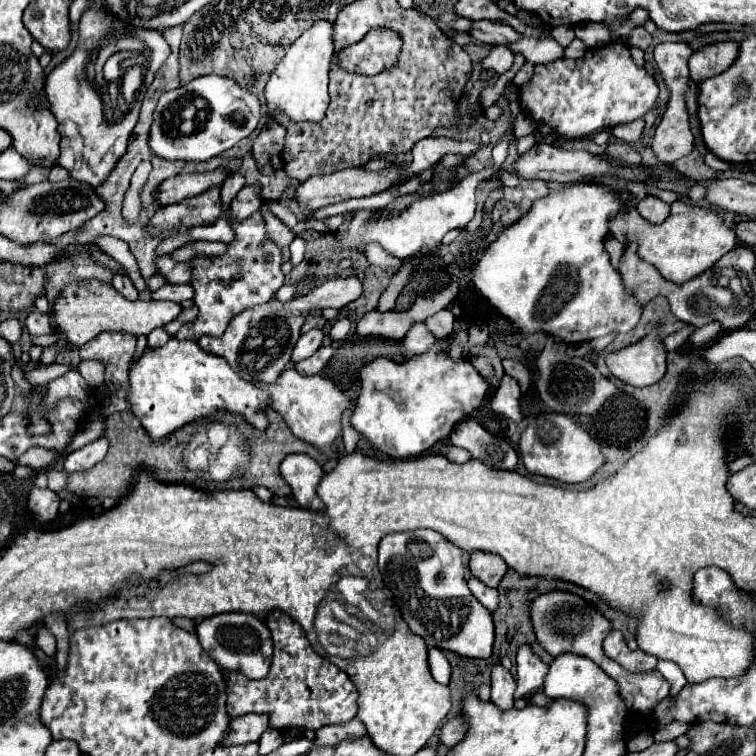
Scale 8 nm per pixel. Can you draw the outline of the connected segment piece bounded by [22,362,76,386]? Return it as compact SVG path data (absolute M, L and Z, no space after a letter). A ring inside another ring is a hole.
M52 362L52 364L46 364L46 366L38 366L38 368L34 368L34 370L24 370L24 368L22 368L26 382L30 382L32 386L46 384L46 382L50 382L50 380L62 376L62 374L68 372L68 370L76 370L76 366L68 366L68 364L56 364L56 362Z

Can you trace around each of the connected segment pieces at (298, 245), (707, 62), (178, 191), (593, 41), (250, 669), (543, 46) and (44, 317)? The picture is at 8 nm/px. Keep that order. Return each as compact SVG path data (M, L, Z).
M296 236L290 244L290 254L292 254L292 264L298 266L304 260L304 252L306 252L306 240L302 236Z
M718 42L712 46L706 46L704 50L698 50L692 54L688 68L690 68L690 88L686 92L686 104L690 114L698 112L698 104L696 104L696 96L698 96L698 88L704 80L722 74L724 70L728 70L732 66L732 62L738 58L738 50L740 44L736 42Z
M218 168L214 172L206 174L176 174L172 178L166 178L154 192L154 202L158 206L166 206L172 202L180 202L184 198L192 198L200 192L204 192L208 186L220 186L226 180L228 172Z
M578 24L574 26L574 32L586 48L604 48L610 44L610 28L606 24Z
M236 612L216 614L198 622L196 634L204 650L214 662L218 662L222 670L236 670L248 678L264 678L268 674L268 662L272 658L272 638L268 636L268 628L258 616Z
M518 38L516 42L508 44L512 54L522 54L532 64L548 64L564 56L564 48L552 38Z
M32 310L26 318L26 330L32 336L48 336L52 334L52 324L50 324L50 312L38 312Z

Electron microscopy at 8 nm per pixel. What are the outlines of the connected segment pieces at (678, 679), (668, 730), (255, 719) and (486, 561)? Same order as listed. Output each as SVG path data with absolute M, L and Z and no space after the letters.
M658 660L658 664L656 664L656 670L658 672L662 672L666 678L668 678L668 682L670 682L670 698L676 698L678 696L678 692L684 688L684 684L686 684L686 678L684 678L684 674L682 674L682 670L674 664L674 662L668 662L668 660Z
M674 720L674 722L654 730L654 741L666 742L666 740L676 740L678 736L684 736L688 730L690 730L690 724L682 724L682 722Z
M246 714L232 718L228 724L228 732L220 740L220 746L240 746L256 742L266 728L268 728L268 718L264 718L264 714Z
M474 552L470 558L470 570L472 576L484 582L490 588L498 588L500 580L504 578L508 566L504 560L496 554L486 554L486 552Z

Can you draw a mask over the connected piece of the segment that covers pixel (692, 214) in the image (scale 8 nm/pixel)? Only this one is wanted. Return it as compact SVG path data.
M674 202L670 218L660 226L650 226L640 218L636 208L620 208L612 218L608 218L608 228L614 238L622 244L636 240L640 244L638 254L642 260L650 262L666 280L674 284L684 284L690 278L706 272L718 258L736 246L736 234L732 228L722 224L722 220L704 208L690 206L686 202Z

